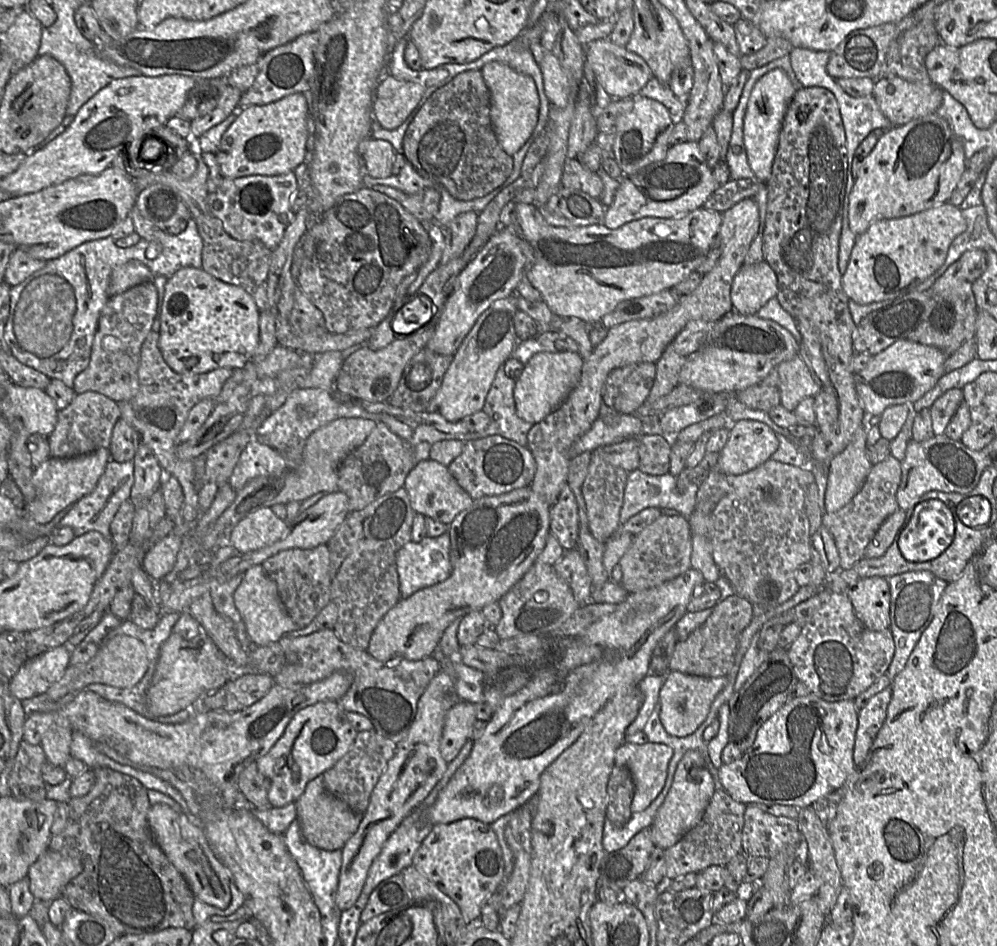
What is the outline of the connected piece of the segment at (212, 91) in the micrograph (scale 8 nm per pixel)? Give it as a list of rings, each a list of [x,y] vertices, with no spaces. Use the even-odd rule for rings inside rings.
[[[227,77],[197,80],[177,116],[191,121],[207,115],[216,107],[227,84]]]

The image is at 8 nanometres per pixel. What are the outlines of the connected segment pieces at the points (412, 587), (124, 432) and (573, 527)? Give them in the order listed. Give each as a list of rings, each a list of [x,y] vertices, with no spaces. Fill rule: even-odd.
[[[447,532],[402,546],[396,553],[401,599],[446,580],[452,572],[449,552],[450,537]]]
[[[124,419],[115,424],[109,445],[110,459],[118,463],[133,460],[140,444],[139,433]]]
[[[567,484],[551,506],[549,517],[550,534],[559,541],[565,551],[576,549],[579,531],[578,505]]]

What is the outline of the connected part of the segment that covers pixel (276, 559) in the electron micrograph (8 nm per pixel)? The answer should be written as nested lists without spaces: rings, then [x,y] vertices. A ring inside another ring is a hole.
[[[326,544],[313,549],[292,548],[280,551],[265,560],[262,567],[277,584],[282,603],[298,629],[307,627],[331,602],[330,554]]]

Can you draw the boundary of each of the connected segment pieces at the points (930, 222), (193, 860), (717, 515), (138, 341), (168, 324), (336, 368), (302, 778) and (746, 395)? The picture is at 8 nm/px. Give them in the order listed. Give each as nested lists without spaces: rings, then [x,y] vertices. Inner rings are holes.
[[[940,204],[906,217],[873,222],[857,237],[841,285],[848,298],[858,304],[896,299],[935,273],[945,262],[953,240],[966,229],[959,206]]]
[[[163,803],[151,806],[148,823],[156,842],[183,875],[195,899],[219,909],[226,909],[232,899],[230,873],[211,851],[203,829],[192,824],[182,812],[176,812]]]
[[[768,459],[756,468],[740,475],[728,475],[718,470],[712,469],[708,472],[706,479],[703,480],[699,485],[696,496],[697,502],[703,499],[710,499],[714,502],[718,502],[712,513],[712,530],[710,533],[708,533],[708,539],[712,545],[713,559],[718,568],[721,570],[721,573],[724,568],[730,564],[735,564],[738,566],[740,570],[740,580],[735,586],[735,594],[739,597],[748,600],[752,604],[759,605],[765,610],[771,610],[785,603],[799,590],[800,586],[795,579],[795,572],[800,565],[810,562],[810,547],[808,537],[809,525],[804,510],[804,501],[806,490],[813,482],[815,482],[815,480],[810,470],[775,461],[773,459]]]
[[[152,282],[139,284],[108,298],[98,320],[89,365],[74,379],[72,389],[76,394],[94,391],[119,403],[137,393],[141,346],[151,331],[157,300],[157,289]]]
[[[181,268],[165,285],[159,331],[159,349],[163,359],[174,372],[184,375],[202,374],[219,368],[242,369],[253,361],[252,357],[259,344],[260,313],[253,297],[242,287],[225,283],[202,268]],[[192,356],[199,361],[187,368],[186,361]]]
[[[328,351],[318,355],[310,373],[303,379],[299,389],[332,389],[341,370],[344,358],[340,351]]]
[[[321,701],[296,712],[281,737],[266,754],[256,760],[259,772],[271,782],[268,792],[271,807],[283,807],[289,803],[294,803],[304,792],[306,784],[310,780],[323,774],[347,753],[353,745],[357,733],[347,720],[345,711],[338,701]]]
[[[773,368],[758,383],[734,394],[735,398],[755,410],[768,412],[780,405],[779,375],[777,368]]]

